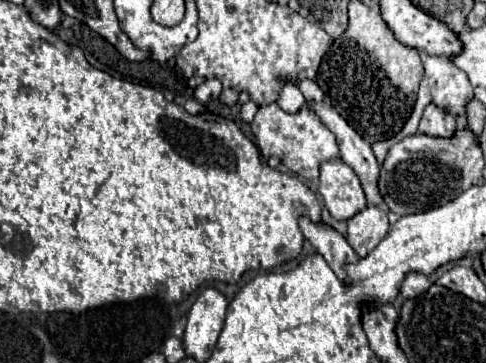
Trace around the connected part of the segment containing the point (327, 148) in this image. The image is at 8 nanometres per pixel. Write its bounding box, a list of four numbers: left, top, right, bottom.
[251,104,339,180]

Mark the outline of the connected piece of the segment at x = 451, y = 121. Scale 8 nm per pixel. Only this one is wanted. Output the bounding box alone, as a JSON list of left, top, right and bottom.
[419,104,457,138]

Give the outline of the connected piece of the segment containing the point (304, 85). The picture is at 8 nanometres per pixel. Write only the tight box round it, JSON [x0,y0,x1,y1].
[299,80,323,102]

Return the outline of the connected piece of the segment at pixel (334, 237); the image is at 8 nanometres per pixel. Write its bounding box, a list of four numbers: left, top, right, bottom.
[299,216,359,280]

